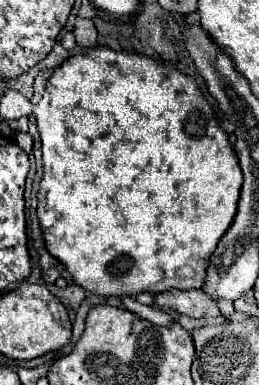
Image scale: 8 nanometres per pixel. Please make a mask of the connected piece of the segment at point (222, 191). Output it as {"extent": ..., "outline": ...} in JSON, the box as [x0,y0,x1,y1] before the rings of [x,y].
{"extent":[33,47,243,297],"outline":[[[93,47],[83,49],[75,57],[63,61],[47,81],[47,89],[43,99],[33,107],[37,117],[37,129],[43,143],[43,179],[37,193],[37,217],[45,241],[45,249],[69,271],[75,285],[83,287],[89,293],[101,297],[135,297],[139,293],[163,293],[171,289],[187,291],[187,289],[203,289],[209,259],[219,243],[219,239],[227,233],[233,223],[237,211],[239,189],[243,183],[243,173],[239,161],[235,159],[233,145],[227,139],[227,133],[219,127],[211,105],[203,99],[197,83],[177,69],[165,71],[159,59],[143,57],[137,53],[111,51],[109,47]]]}

